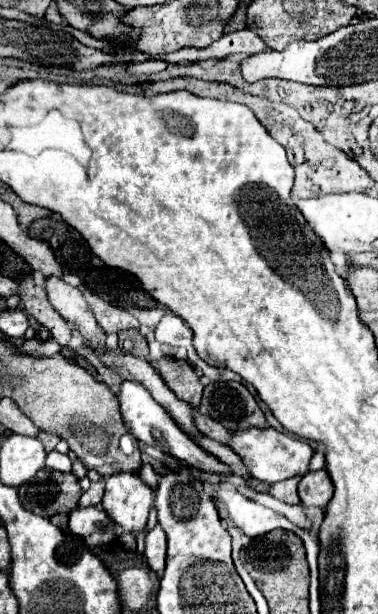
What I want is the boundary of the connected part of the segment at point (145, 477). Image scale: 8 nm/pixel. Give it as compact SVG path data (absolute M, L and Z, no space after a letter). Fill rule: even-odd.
M144 463L142 469L140 469L140 479L142 481L148 481L150 487L156 491L158 489L158 481L160 481L160 473L156 473L150 463Z

